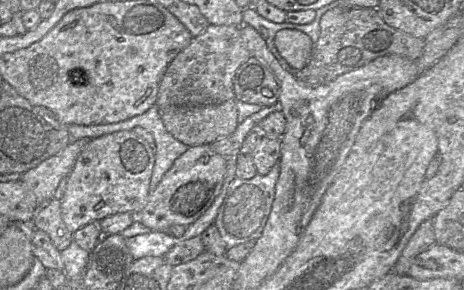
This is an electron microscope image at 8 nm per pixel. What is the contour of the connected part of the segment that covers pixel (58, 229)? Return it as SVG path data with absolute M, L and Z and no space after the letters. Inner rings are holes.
M52 199L40 206L31 221L31 226L47 233L54 246L62 252L73 242L71 233L61 217L61 203L58 199Z

